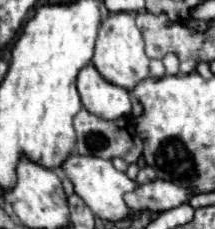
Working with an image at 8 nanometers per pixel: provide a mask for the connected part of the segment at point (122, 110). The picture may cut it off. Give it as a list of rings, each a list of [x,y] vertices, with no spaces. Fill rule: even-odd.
[[[93,64],[85,66],[79,72],[77,90],[87,112],[103,116],[103,120],[117,120],[119,116],[131,114],[129,92],[121,86],[103,80]]]

